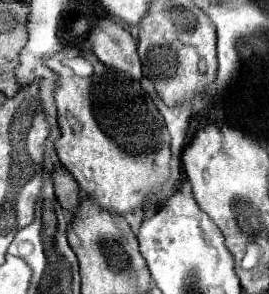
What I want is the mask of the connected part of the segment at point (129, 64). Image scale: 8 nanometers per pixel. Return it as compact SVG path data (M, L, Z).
M102 17L88 33L88 43L94 55L108 67L126 71L130 77L140 79L140 59L136 53L136 39L114 19Z

